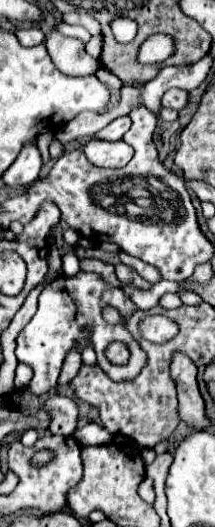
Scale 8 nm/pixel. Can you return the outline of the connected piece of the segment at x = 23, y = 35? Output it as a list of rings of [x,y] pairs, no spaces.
[[[20,28],[16,30],[16,38],[22,46],[36,46],[44,42],[44,34],[40,28]]]

